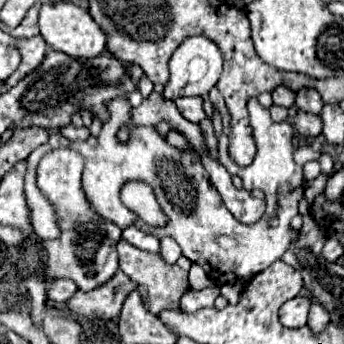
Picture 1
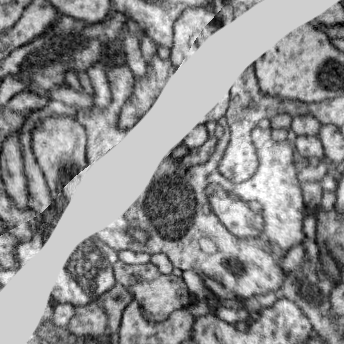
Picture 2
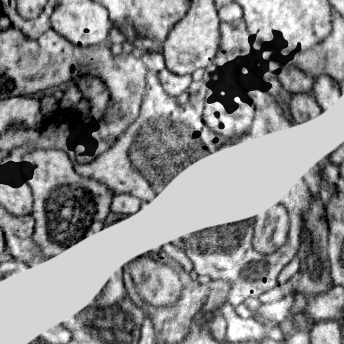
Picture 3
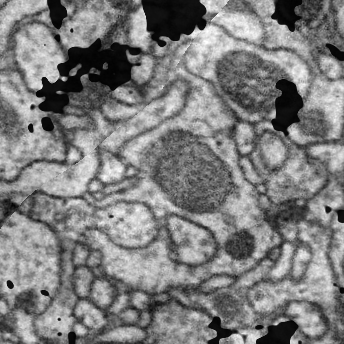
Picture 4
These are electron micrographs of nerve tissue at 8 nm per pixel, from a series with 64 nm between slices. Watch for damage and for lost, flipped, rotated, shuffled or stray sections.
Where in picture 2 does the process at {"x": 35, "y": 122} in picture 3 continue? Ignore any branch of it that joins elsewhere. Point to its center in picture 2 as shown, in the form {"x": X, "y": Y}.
{"x": 11, "y": 85}

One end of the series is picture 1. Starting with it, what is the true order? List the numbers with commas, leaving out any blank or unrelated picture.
1, 2, 4, 3

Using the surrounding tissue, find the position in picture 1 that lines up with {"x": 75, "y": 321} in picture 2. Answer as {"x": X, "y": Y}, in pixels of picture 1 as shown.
{"x": 69, "y": 303}

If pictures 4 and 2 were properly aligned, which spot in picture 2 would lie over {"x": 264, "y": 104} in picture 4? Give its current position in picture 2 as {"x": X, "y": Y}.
{"x": 96, "y": 263}

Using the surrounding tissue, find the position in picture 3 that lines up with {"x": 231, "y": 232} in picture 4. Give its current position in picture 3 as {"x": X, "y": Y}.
{"x": 244, "y": 262}

